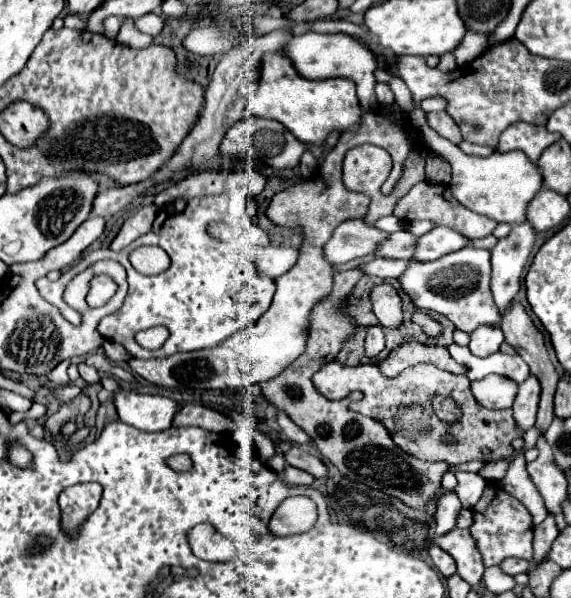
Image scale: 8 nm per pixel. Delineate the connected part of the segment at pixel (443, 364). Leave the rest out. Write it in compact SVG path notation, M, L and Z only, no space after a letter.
M408 343L402 345L398 349L394 349L386 361L380 363L384 375L388 377L396 377L398 373L402 373L404 369L418 365L418 363L432 363L438 369L456 373L456 375L466 375L466 367L456 363L446 347L438 347L438 345L420 345L420 343Z

